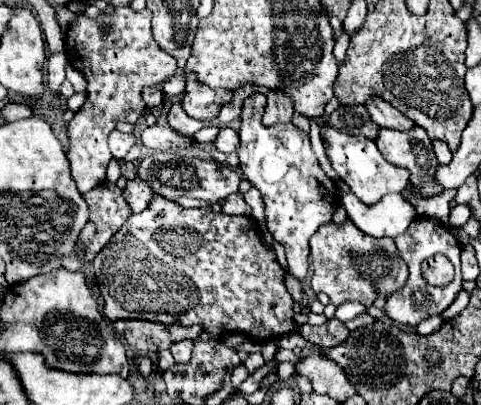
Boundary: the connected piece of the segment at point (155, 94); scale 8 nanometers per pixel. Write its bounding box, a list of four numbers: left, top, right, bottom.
[141,87,163,109]

